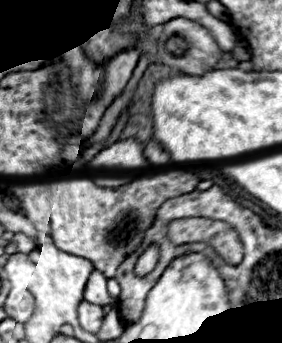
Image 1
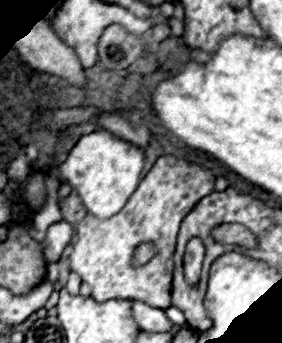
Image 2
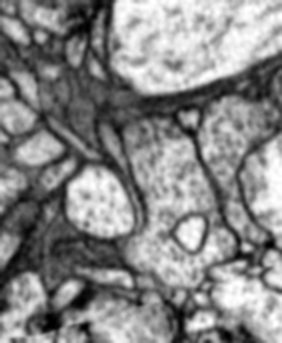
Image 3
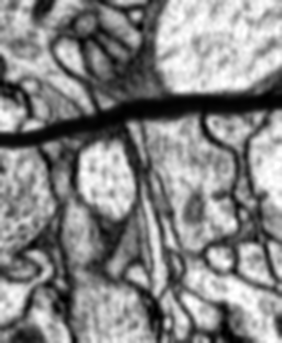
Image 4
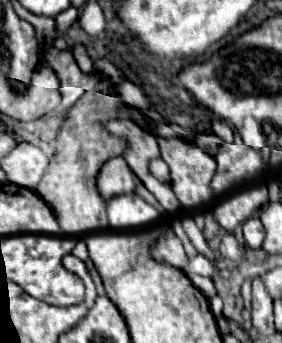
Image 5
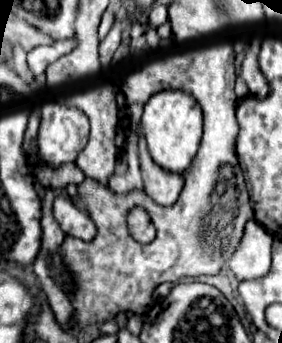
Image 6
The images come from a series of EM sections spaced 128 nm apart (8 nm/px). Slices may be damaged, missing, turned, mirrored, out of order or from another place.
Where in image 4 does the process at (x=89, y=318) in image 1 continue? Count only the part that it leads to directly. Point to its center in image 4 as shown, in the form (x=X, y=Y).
(x=252, y=258)

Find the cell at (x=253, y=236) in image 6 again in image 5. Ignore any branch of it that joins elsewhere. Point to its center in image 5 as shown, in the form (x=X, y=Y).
(x=25, y=166)

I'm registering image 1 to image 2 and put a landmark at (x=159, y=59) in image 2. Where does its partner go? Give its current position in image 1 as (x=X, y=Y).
(x=206, y=76)

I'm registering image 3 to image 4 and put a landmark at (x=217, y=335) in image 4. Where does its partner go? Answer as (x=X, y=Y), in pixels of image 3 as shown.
(x=237, y=335)

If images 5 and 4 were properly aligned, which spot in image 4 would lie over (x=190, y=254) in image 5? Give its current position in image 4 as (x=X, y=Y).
(x=151, y=270)

